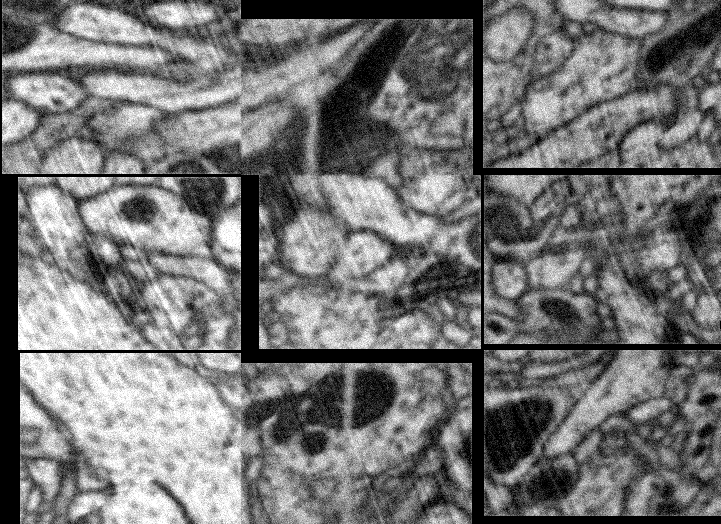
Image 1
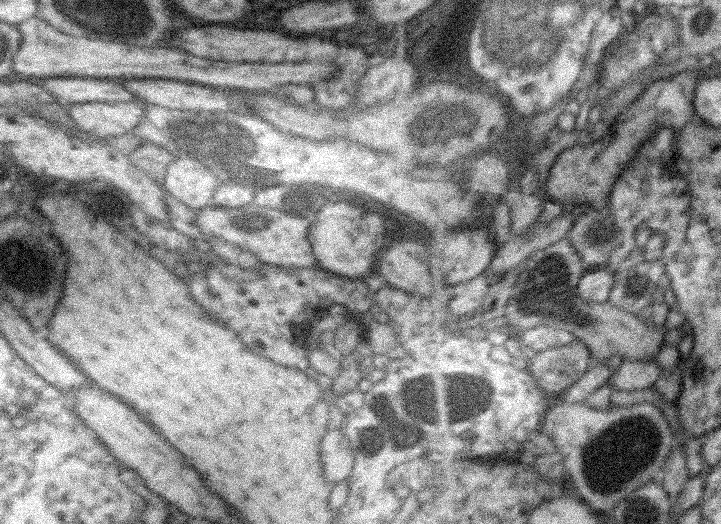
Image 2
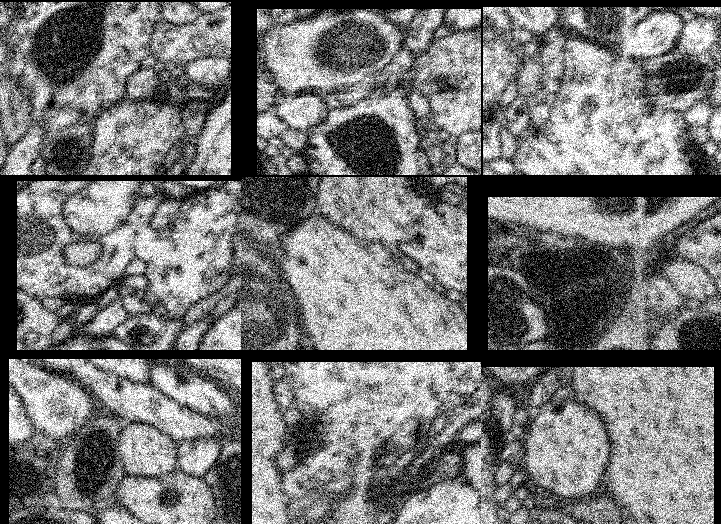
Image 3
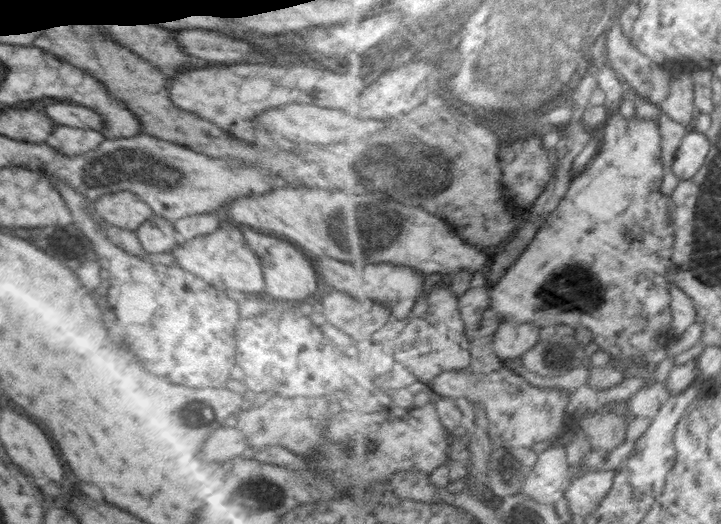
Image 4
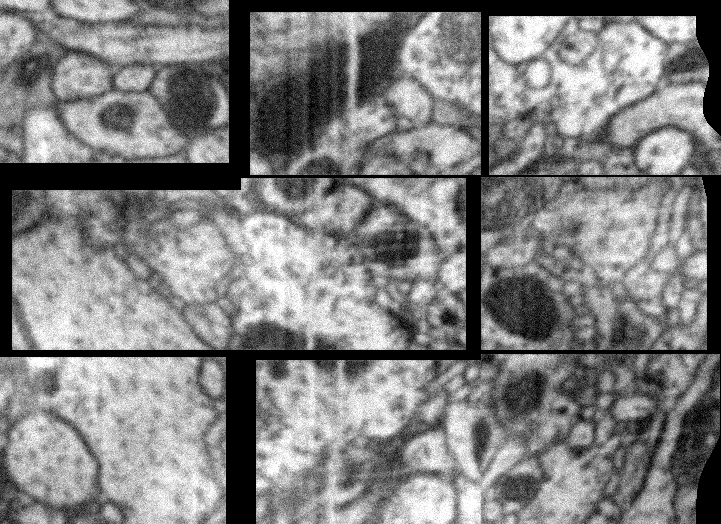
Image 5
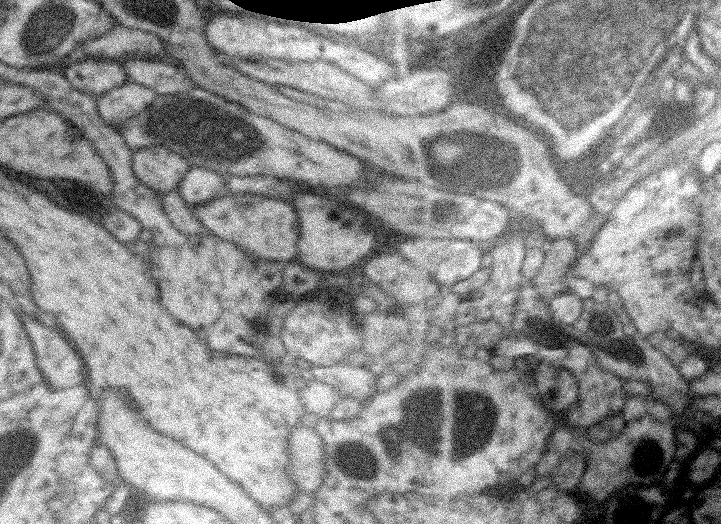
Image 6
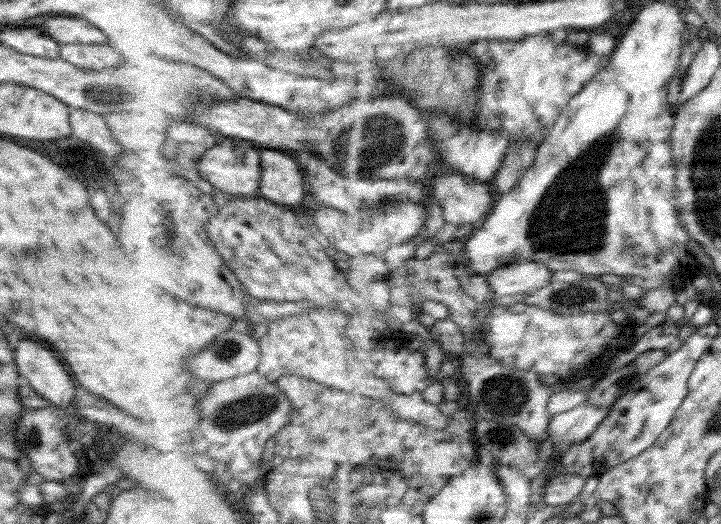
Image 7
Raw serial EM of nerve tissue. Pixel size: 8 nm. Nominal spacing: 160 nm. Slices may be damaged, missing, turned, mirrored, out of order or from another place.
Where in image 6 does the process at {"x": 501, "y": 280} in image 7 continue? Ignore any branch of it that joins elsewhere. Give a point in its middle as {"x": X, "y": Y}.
{"x": 568, "y": 308}

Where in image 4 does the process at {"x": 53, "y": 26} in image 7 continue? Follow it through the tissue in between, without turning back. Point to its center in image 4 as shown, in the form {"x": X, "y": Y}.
{"x": 69, "y": 114}

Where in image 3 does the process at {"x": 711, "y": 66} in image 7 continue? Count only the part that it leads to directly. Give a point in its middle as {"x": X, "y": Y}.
{"x": 240, "y": 342}

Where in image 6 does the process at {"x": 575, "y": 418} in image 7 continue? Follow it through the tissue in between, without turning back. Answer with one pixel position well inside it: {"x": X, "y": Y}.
{"x": 709, "y": 463}

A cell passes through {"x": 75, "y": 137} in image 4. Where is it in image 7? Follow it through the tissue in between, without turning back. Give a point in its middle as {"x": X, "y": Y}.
{"x": 88, "y": 57}

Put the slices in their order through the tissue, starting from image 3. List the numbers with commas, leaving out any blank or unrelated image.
3, 5, 1, 2, 6, 4, 7

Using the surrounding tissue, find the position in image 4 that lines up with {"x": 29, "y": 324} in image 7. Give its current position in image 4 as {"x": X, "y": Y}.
{"x": 21, "y": 412}

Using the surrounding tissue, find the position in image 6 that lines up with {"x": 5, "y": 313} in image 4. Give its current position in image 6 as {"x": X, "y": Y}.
{"x": 37, "y": 256}

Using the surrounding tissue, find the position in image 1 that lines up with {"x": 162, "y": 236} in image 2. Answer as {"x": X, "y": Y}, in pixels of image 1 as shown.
{"x": 61, "y": 234}

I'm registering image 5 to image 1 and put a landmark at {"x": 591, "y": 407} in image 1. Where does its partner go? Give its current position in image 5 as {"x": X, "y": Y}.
{"x": 553, "y": 405}

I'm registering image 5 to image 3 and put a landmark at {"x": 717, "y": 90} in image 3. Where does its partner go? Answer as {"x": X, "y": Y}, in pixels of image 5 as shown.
{"x": 414, "y": 260}

